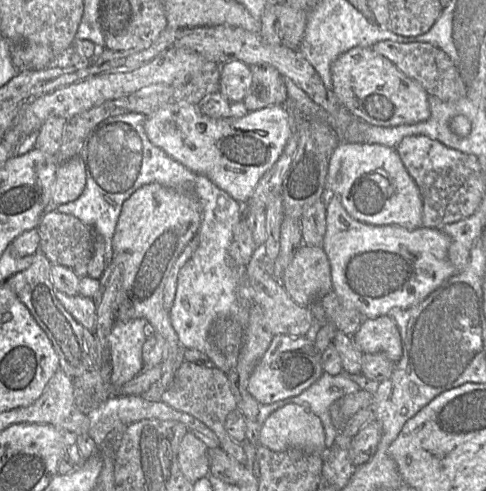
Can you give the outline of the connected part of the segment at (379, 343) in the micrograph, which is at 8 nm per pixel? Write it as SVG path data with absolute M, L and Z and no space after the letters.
M389 315L364 319L352 337L363 353L382 354L395 364L402 357L400 332Z

